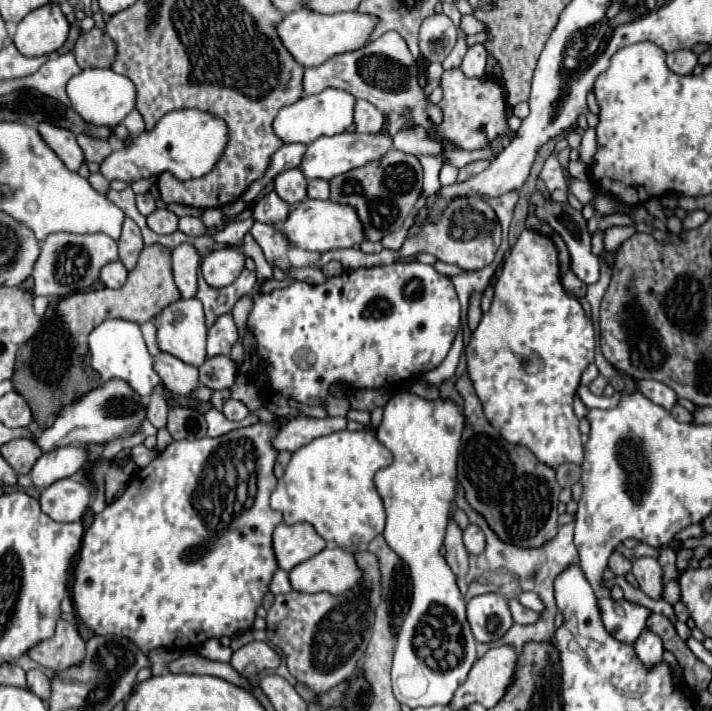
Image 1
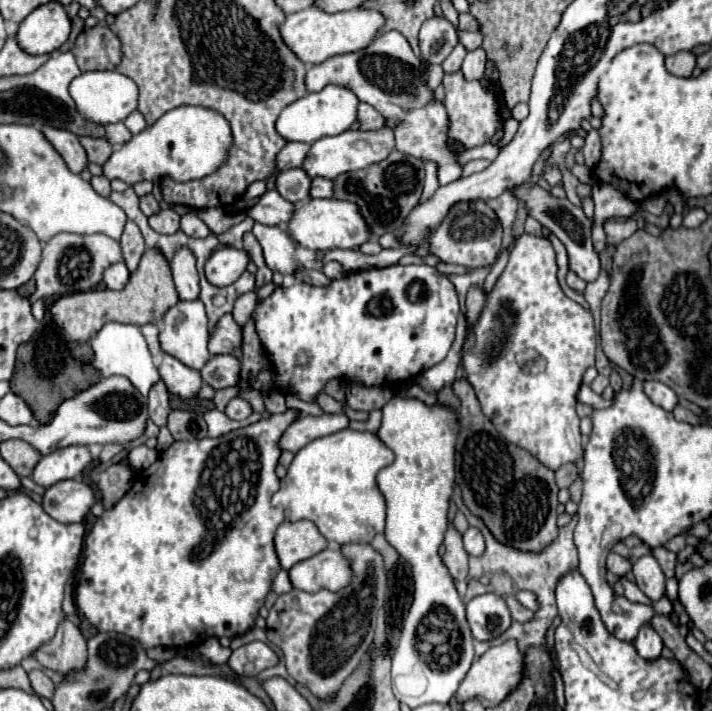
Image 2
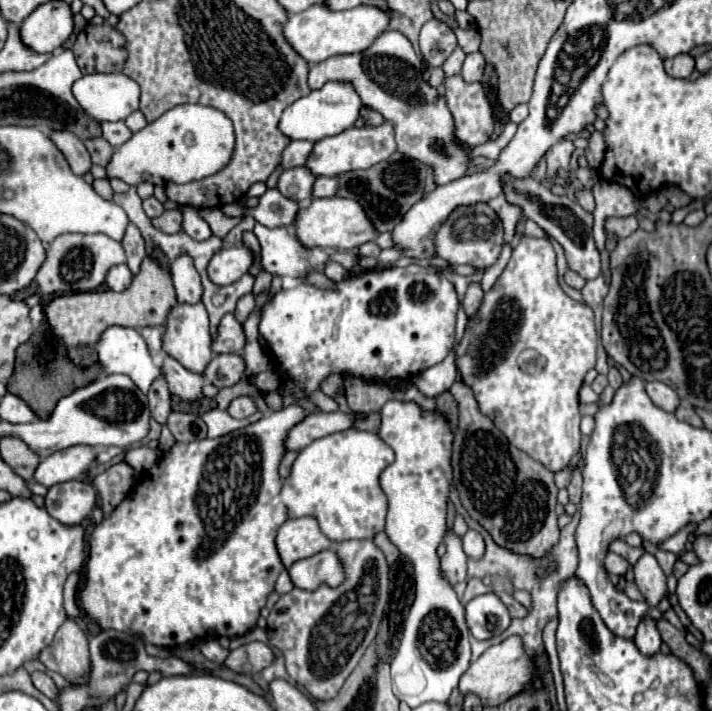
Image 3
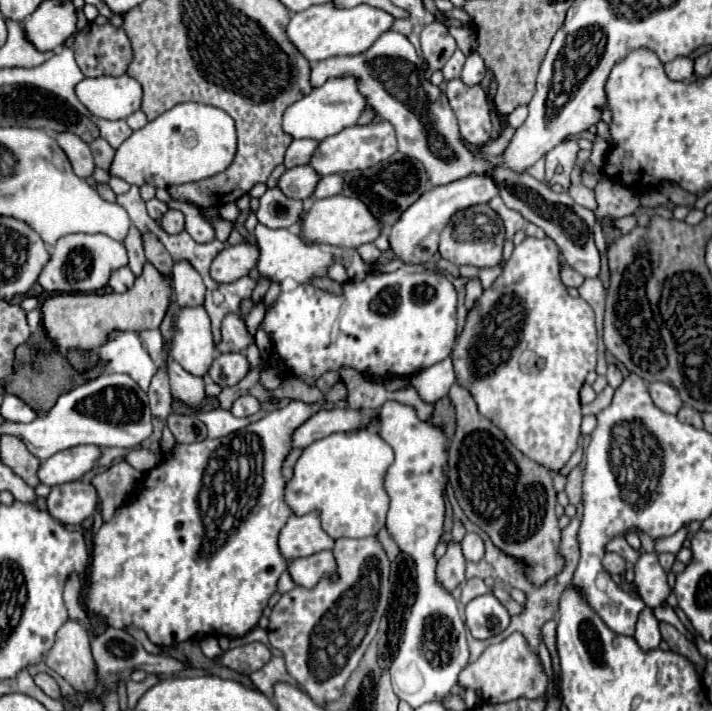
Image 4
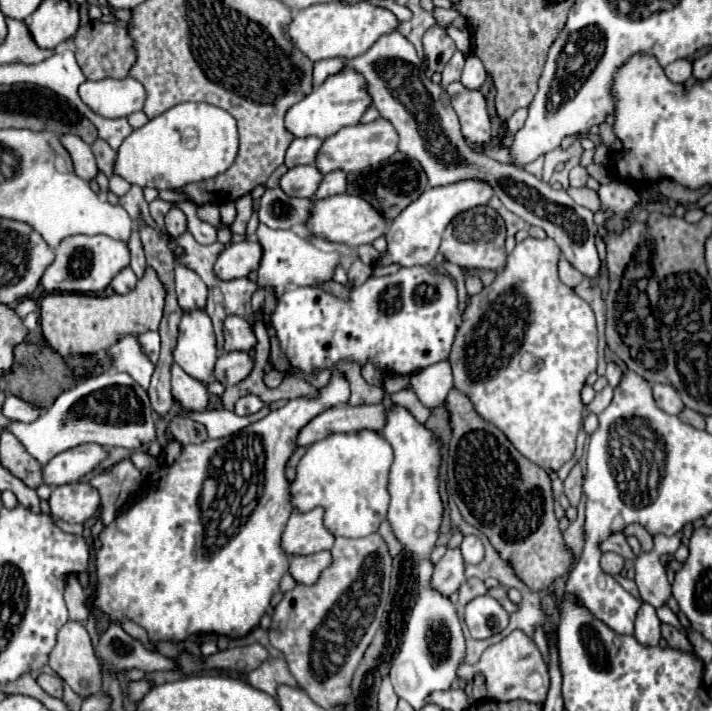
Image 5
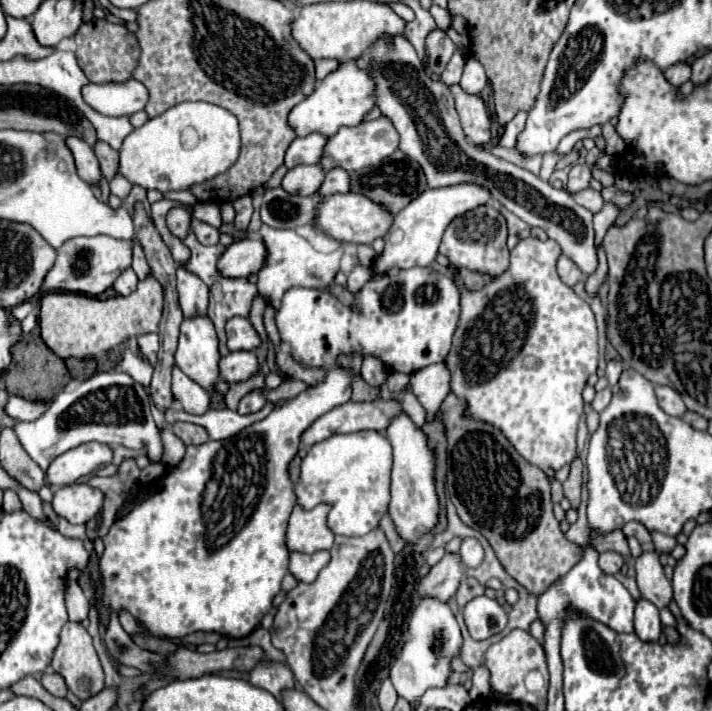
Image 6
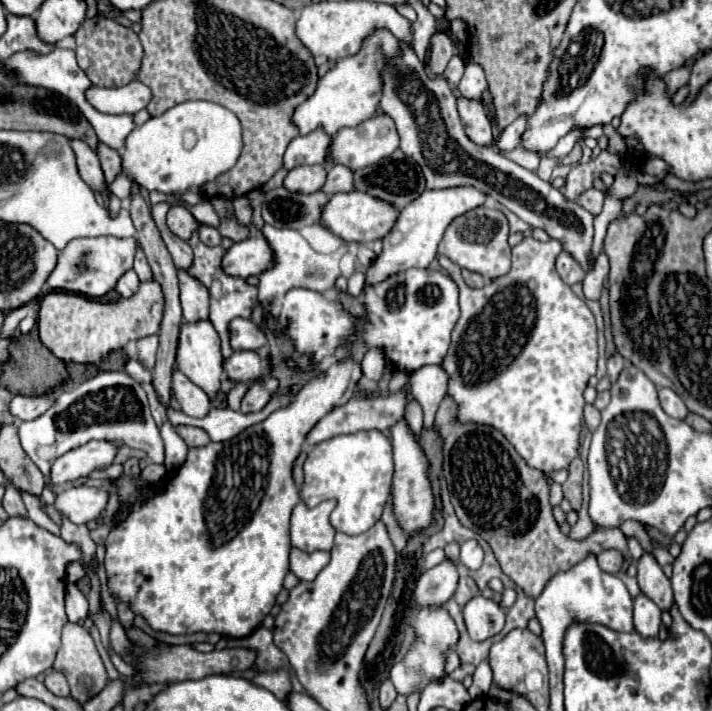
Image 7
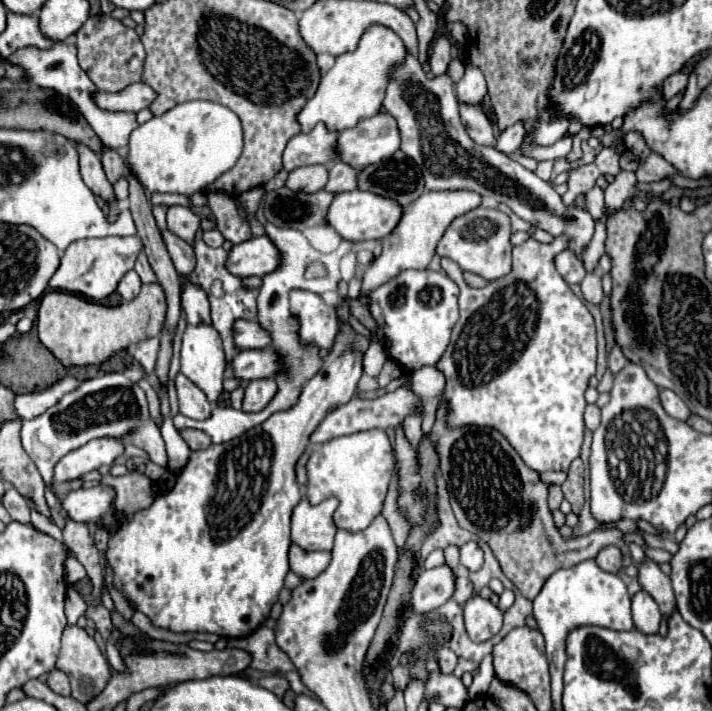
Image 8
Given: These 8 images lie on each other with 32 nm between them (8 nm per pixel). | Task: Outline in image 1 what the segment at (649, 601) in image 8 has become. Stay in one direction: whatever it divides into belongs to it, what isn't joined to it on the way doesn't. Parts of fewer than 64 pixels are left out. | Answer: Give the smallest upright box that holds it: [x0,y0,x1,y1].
[634,628,662,666]

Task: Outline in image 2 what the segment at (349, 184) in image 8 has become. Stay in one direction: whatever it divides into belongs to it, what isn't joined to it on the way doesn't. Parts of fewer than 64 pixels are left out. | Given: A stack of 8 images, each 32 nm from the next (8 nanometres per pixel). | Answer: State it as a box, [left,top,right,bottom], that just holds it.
[310,178,334,198]

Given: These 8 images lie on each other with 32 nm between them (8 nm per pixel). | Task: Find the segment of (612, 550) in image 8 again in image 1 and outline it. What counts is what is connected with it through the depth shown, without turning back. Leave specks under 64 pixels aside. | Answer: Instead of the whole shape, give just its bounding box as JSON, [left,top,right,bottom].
[608,552,632,576]

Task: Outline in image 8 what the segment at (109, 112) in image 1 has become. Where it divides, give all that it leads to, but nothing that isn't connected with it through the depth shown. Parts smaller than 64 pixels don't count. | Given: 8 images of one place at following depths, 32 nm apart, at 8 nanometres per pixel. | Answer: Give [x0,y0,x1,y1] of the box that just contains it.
[96,82,158,112]

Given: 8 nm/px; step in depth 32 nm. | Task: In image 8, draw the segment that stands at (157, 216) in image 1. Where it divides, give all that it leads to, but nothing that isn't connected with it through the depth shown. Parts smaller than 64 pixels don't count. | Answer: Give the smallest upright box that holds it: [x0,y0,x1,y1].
[166,206,200,244]

